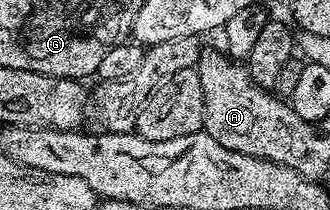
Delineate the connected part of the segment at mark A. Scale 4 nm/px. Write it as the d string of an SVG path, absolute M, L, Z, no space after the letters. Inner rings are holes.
M204 47L199 54L197 71L201 78L201 90L205 94L203 127L214 140L221 142L221 146L237 150L241 154L262 156L265 160L276 160L278 164L302 165L303 151L311 140L312 125L304 124L301 117L294 114L286 114L287 116L279 120L279 108L275 105L276 97L268 89L260 88L246 67L230 59L226 51L219 49L218 52L215 48Z

